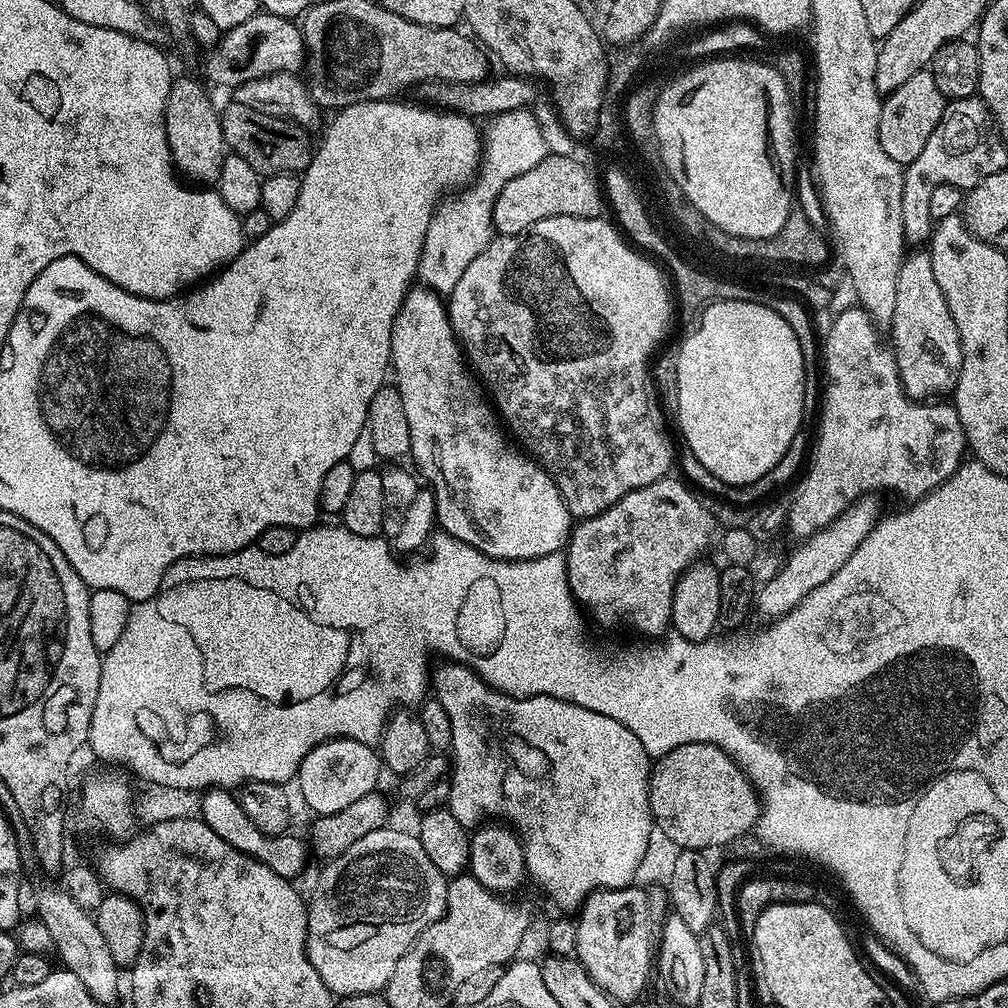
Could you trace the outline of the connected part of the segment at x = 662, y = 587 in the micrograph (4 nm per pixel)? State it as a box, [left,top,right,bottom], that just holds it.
[564,479,712,637]

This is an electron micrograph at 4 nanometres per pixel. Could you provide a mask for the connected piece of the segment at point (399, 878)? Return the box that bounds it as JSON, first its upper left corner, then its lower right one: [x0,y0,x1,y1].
[306,826,448,998]

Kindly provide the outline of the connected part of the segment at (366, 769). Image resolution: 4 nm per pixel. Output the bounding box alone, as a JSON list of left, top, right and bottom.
[294,738,382,817]

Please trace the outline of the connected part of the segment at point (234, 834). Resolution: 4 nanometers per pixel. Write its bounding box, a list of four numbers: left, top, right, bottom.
[199,788,310,881]

